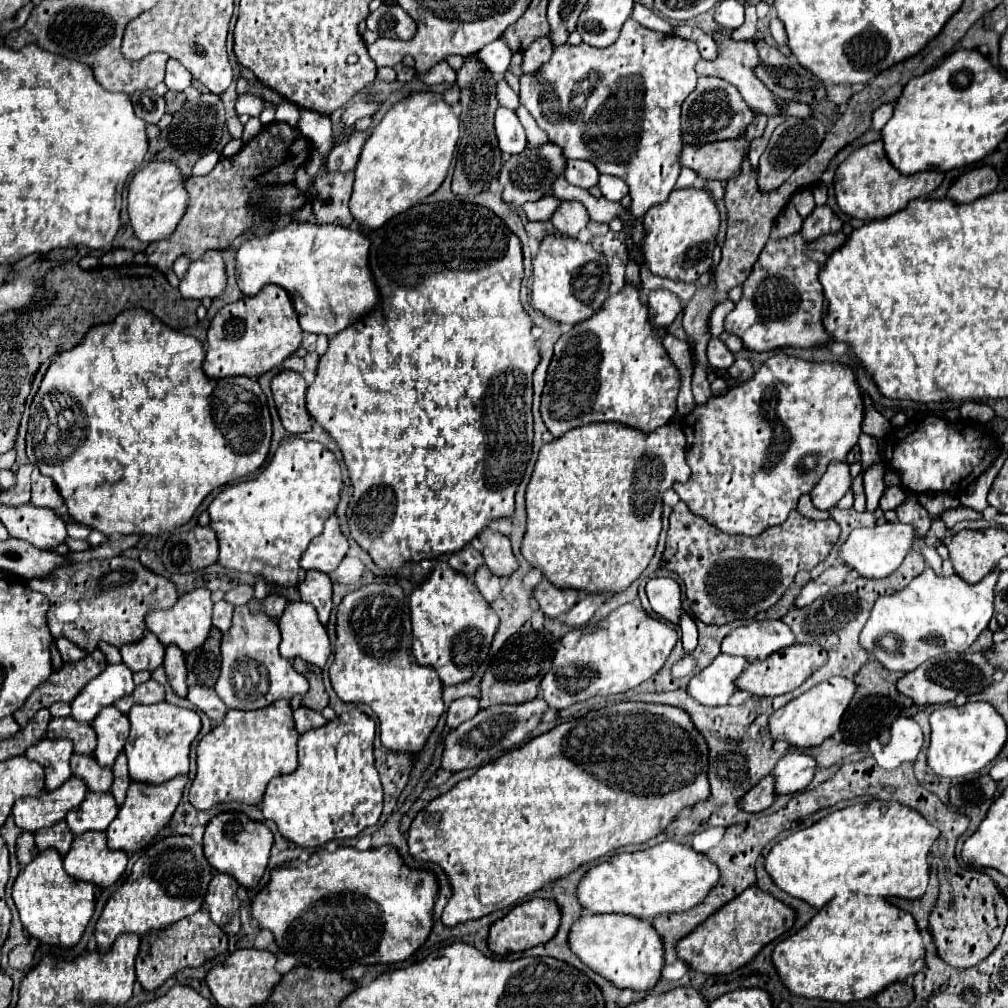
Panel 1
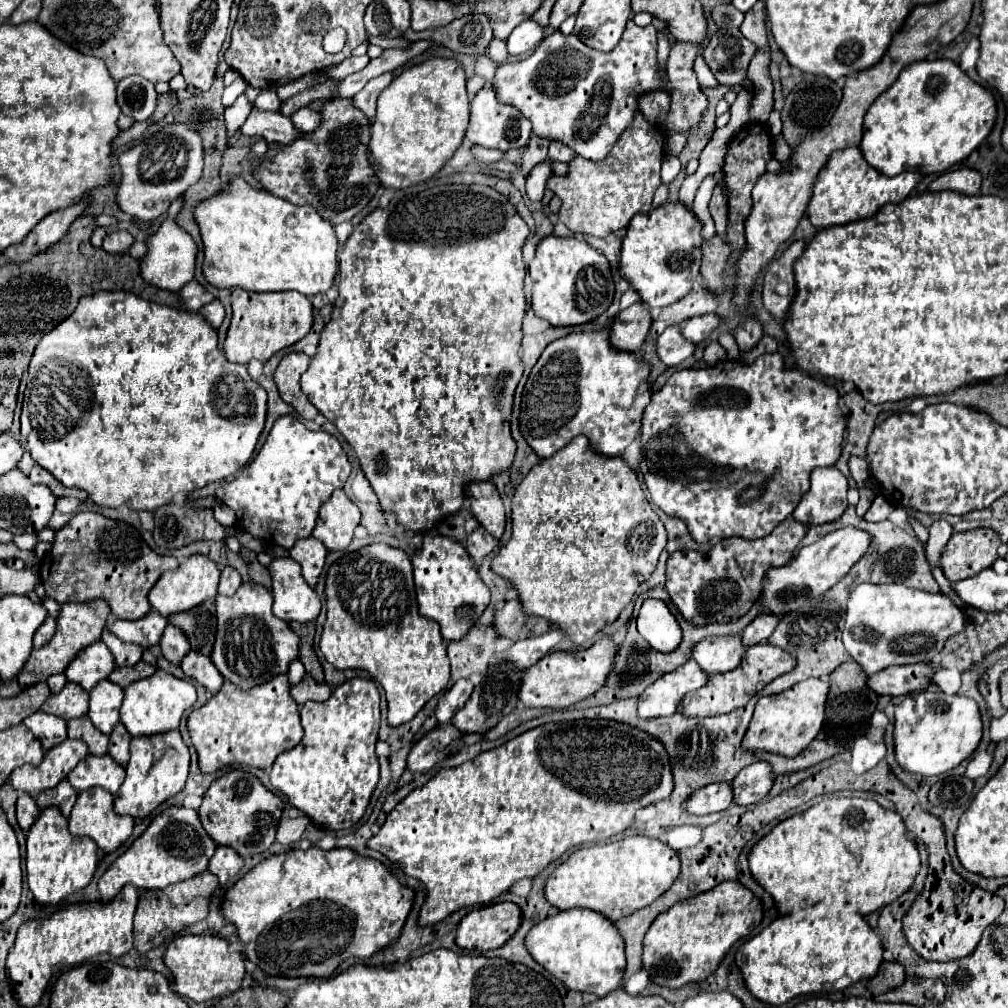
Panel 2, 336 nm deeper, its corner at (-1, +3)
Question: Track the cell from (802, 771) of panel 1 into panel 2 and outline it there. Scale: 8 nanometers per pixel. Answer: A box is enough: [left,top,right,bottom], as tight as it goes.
[732,761,772,805]

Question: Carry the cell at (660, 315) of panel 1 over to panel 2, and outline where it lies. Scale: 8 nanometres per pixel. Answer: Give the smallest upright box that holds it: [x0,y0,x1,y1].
[610,303,652,353]

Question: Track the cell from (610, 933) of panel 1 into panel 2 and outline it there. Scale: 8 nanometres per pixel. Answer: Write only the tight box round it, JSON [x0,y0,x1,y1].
[524,907,626,997]

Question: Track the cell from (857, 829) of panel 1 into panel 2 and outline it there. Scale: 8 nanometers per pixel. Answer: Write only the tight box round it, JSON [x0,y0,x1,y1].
[748,797,920,917]

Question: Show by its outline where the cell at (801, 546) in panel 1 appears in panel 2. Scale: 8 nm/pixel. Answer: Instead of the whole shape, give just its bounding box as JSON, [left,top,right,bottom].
[666,517,806,619]

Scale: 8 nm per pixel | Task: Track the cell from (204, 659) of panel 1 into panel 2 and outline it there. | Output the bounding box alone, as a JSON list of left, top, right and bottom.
[168,599,216,655]

